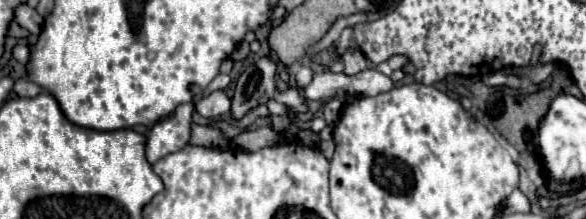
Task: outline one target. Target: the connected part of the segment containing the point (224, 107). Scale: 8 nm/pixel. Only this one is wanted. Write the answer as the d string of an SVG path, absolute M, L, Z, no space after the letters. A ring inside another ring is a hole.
M217 90L217 92L211 92L209 96L201 98L195 104L195 108L205 118L217 118L217 116L221 116L221 114L231 110L231 98L223 90Z

